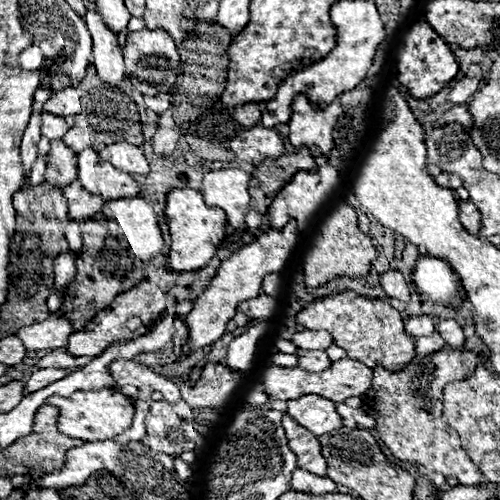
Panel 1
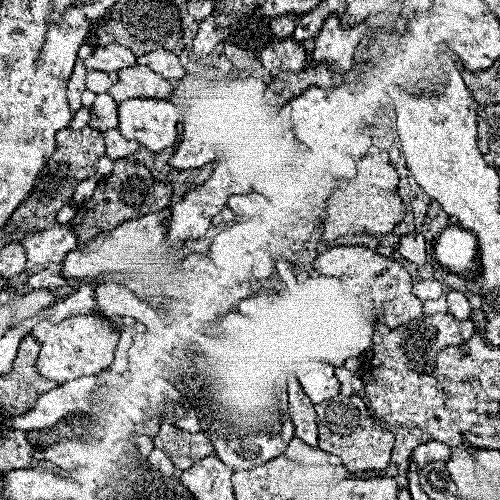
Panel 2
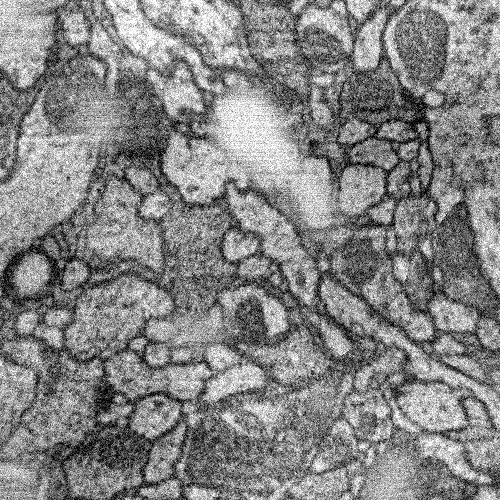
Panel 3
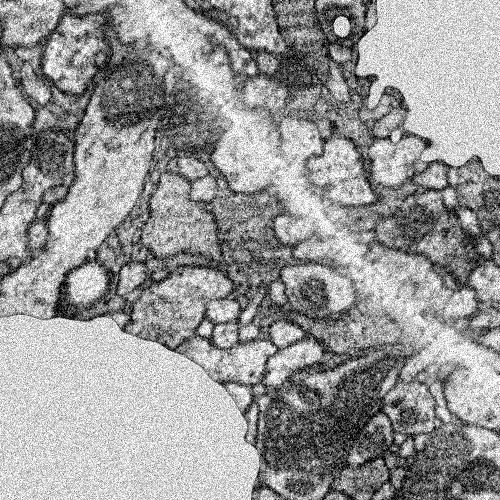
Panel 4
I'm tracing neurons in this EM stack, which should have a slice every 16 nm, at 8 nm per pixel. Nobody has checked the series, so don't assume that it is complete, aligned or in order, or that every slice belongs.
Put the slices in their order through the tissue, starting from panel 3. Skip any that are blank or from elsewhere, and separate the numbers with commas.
3, 1, 4, 2

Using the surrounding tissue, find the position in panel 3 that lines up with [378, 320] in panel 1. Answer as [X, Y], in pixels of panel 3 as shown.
[98, 308]

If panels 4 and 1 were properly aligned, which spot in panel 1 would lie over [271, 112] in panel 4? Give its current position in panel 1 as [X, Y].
[252, 164]

